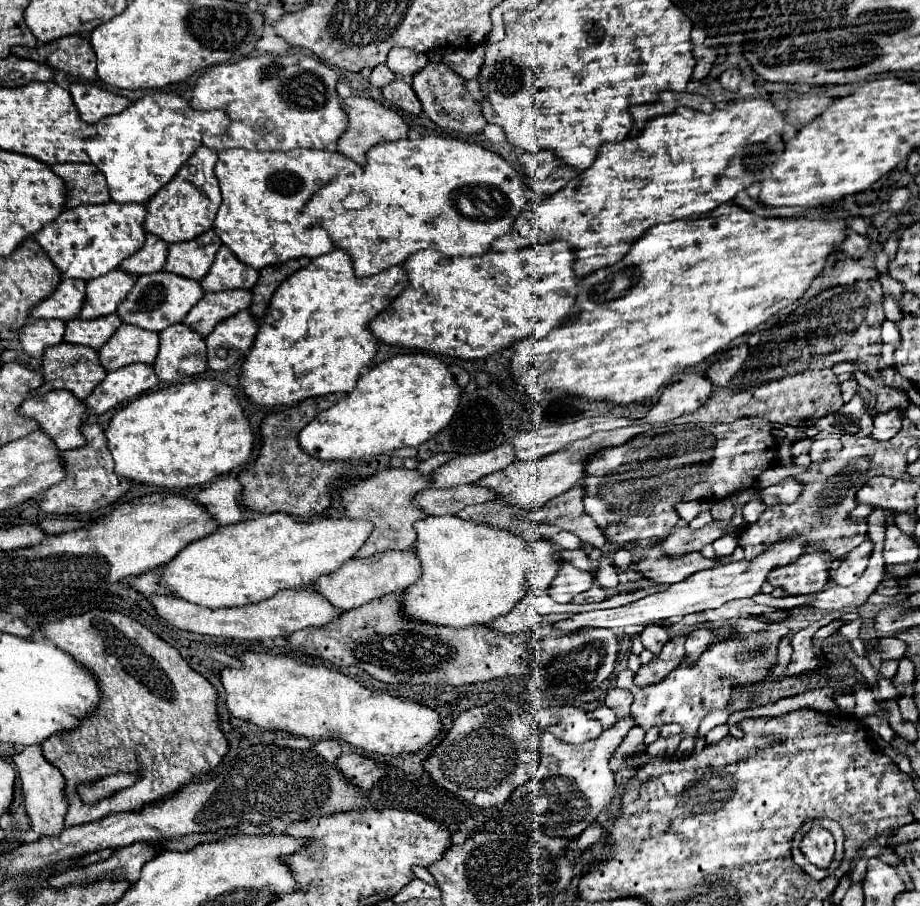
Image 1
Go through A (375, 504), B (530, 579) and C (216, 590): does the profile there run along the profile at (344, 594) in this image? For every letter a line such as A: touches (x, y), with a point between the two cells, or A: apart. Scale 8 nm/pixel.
A: touches (382, 551)
B: touches (421, 570)
C: touches (333, 571)

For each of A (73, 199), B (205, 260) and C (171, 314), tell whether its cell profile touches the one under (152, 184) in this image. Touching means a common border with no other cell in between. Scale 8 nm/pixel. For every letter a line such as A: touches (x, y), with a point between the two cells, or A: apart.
A: touches (104, 178)
B: apart
C: apart

